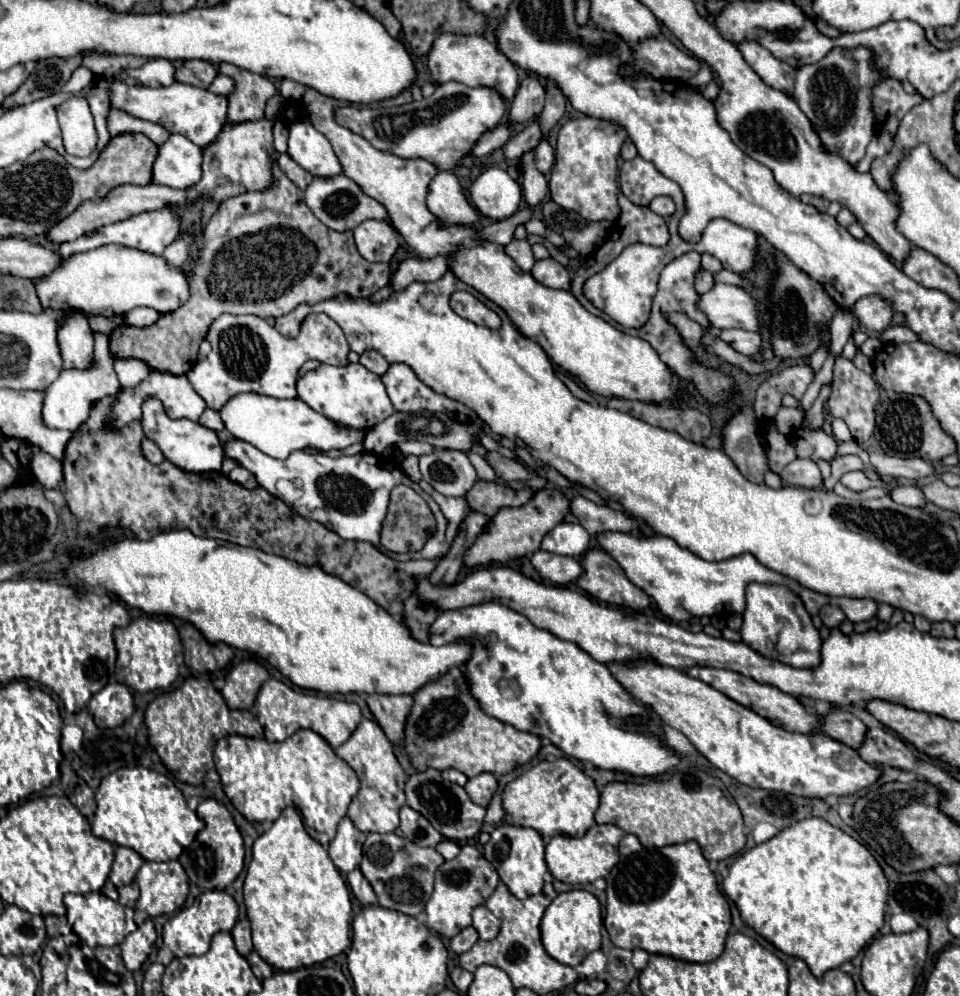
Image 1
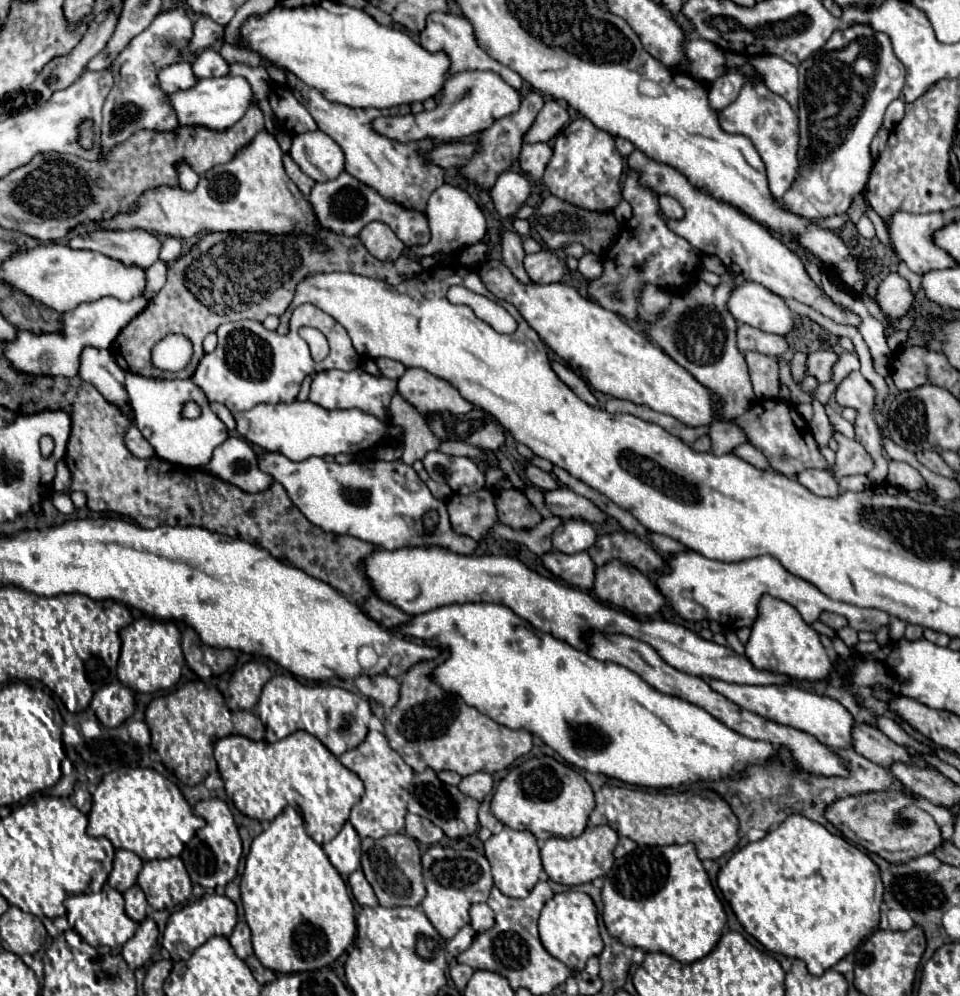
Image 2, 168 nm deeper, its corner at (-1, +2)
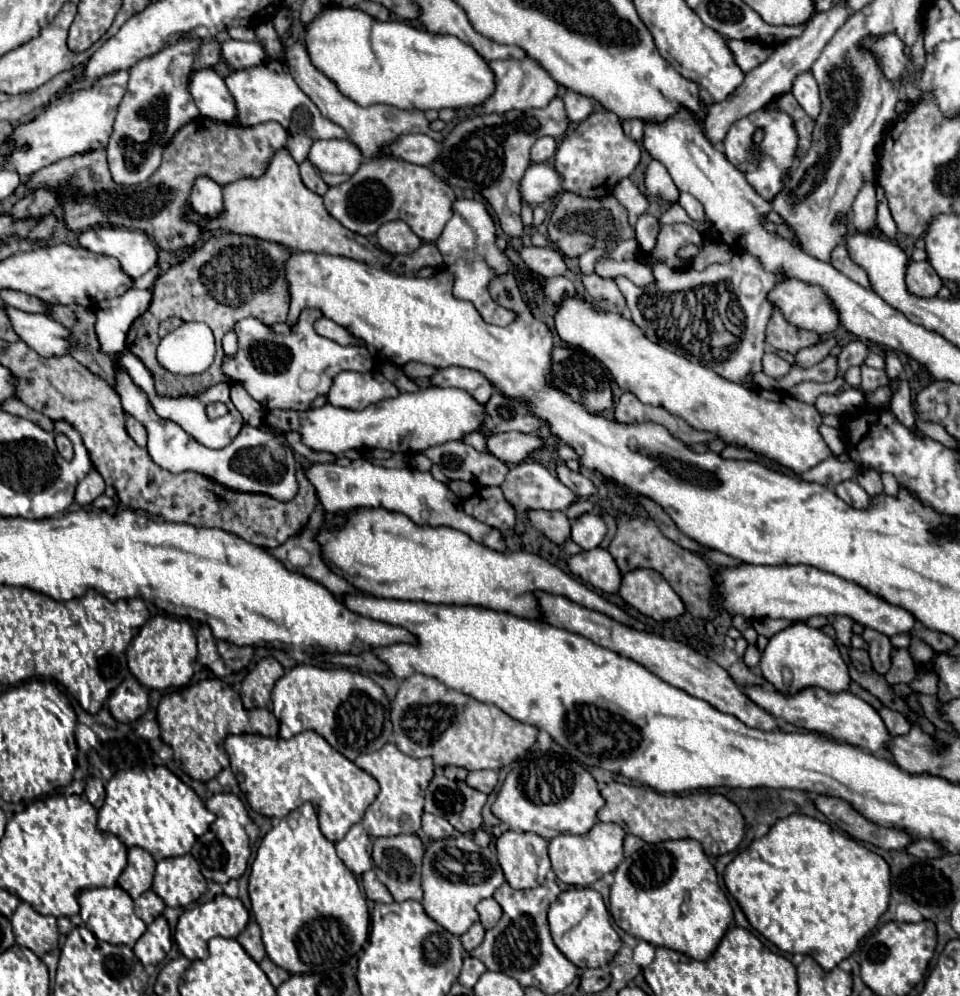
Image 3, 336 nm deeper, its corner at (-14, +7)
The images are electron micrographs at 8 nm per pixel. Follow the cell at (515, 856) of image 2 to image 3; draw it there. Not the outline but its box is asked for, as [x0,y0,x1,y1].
[496,831,550,889]

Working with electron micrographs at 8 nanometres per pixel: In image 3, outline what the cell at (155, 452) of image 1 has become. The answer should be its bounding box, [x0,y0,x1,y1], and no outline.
[126,415,148,447]

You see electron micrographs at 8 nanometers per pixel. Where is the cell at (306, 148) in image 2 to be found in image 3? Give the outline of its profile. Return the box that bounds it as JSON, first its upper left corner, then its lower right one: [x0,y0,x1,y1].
[308,139,362,185]

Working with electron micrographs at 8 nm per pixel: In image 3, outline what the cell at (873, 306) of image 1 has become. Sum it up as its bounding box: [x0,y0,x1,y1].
[906,261,942,297]

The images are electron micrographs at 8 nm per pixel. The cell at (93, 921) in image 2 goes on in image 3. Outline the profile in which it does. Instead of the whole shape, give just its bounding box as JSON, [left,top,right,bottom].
[78,887,146,947]

